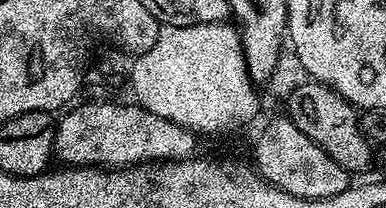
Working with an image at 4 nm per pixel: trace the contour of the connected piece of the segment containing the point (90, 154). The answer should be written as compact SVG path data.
M89 100L88 105L77 104L63 114L64 118L59 118L54 157L61 161L61 166L103 167L111 171L145 163L186 161L197 156L198 137L192 130L170 123L170 119L162 119L141 105L115 105L114 102Z

